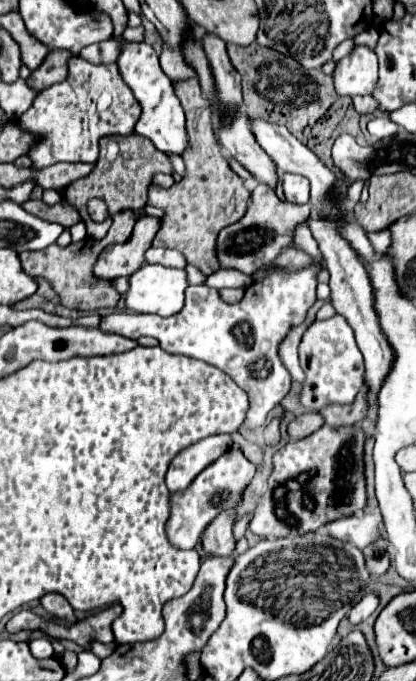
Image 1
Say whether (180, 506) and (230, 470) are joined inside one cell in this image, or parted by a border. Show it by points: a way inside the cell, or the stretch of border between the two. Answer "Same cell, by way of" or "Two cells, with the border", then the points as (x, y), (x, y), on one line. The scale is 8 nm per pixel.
Same cell, by way of (229, 476)

